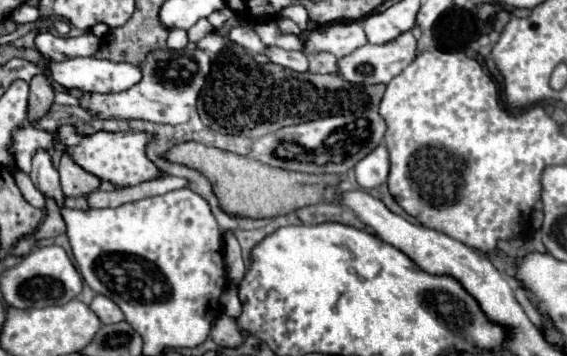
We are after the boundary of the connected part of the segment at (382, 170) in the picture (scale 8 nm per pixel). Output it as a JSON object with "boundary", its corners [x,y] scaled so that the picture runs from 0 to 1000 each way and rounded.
{"boundary":[[[670,402],[653,435],[628,458],[628,503],[642,531],[660,531],[674,520],[684,497],[684,424],[681,407]]]}

